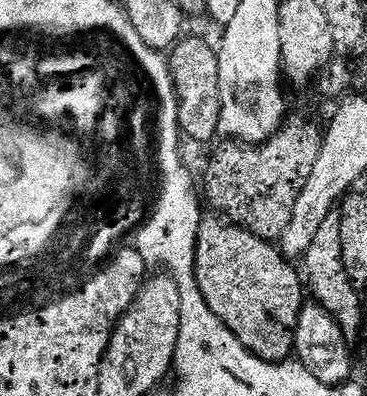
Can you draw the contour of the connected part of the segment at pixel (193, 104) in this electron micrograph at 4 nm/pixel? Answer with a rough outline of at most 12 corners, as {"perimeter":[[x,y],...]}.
{"perimeter":[[183,37],[169,51],[178,129],[219,137],[218,51]]}

